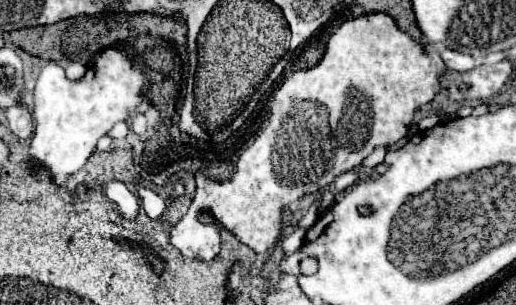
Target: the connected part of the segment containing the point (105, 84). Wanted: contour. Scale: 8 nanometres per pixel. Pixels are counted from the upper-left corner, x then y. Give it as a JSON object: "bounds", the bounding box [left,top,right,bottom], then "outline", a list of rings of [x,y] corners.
{"bounds":[30,47,148,185],"outline":[[[106,47],[90,59],[86,73],[78,81],[70,81],[64,69],[50,61],[34,89],[34,133],[30,141],[30,159],[36,159],[42,167],[50,169],[58,185],[66,185],[66,179],[84,167],[90,155],[96,151],[98,139],[104,137],[118,121],[130,119],[136,107],[146,99],[144,89],[148,75],[138,67],[130,53],[120,47]]]}

